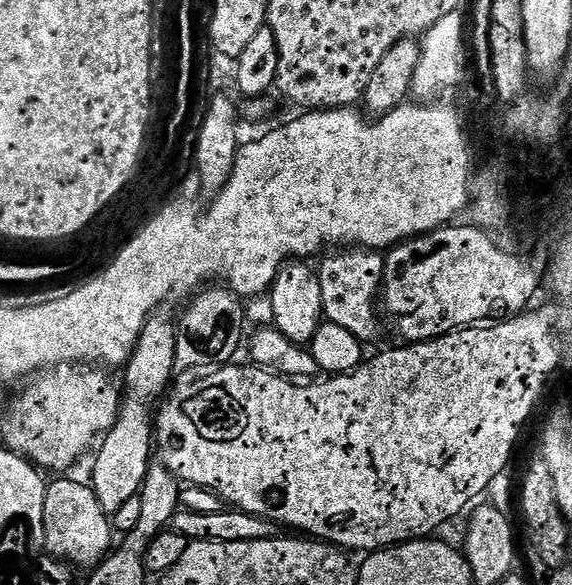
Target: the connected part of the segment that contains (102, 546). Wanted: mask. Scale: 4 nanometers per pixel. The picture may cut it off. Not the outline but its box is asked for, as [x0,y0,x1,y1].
[43,476,115,567]

